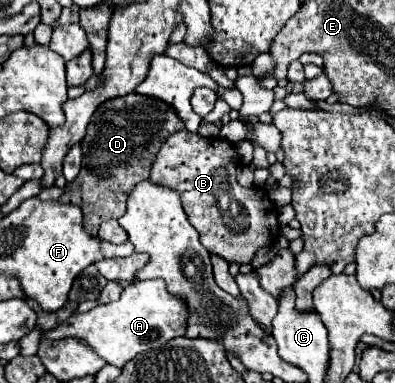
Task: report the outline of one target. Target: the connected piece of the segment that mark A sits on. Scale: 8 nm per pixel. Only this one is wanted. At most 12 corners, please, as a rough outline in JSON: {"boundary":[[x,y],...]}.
{"boundary":[[163,279],[43,333],[79,339],[109,365],[185,335],[187,307]]}

